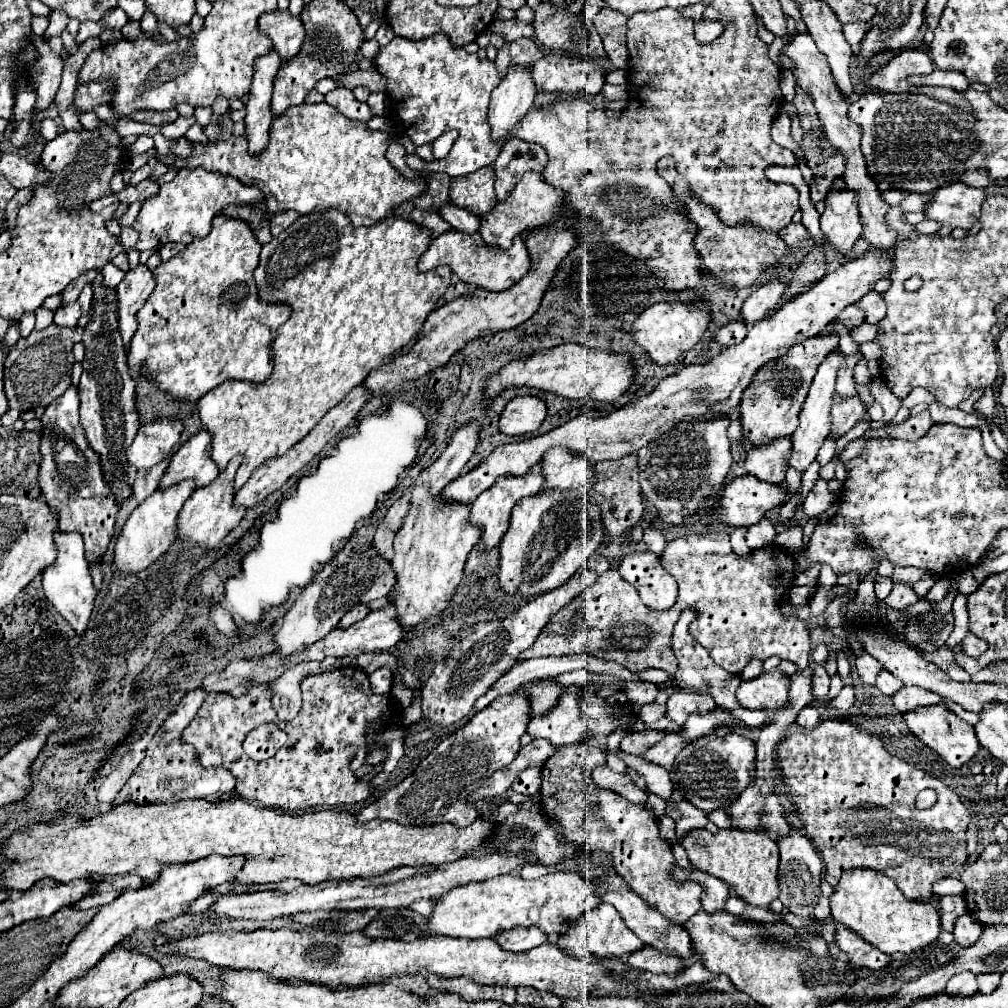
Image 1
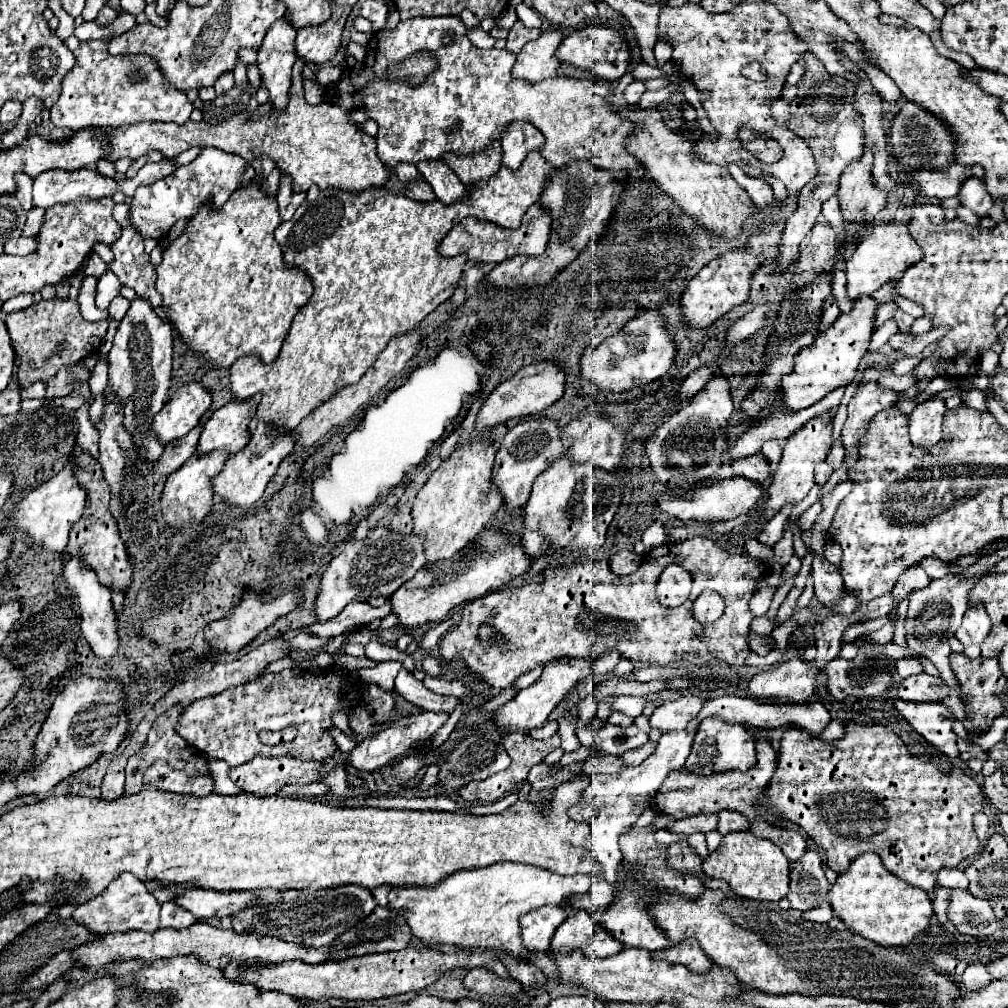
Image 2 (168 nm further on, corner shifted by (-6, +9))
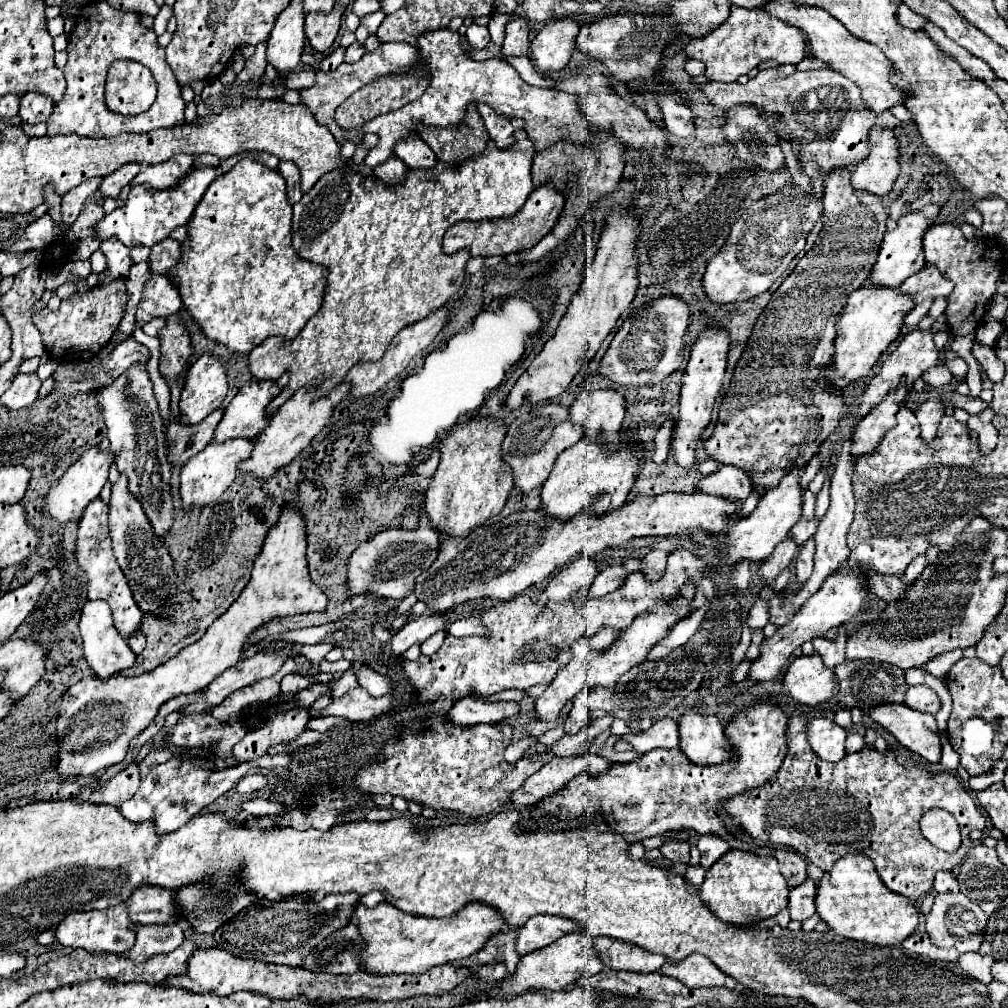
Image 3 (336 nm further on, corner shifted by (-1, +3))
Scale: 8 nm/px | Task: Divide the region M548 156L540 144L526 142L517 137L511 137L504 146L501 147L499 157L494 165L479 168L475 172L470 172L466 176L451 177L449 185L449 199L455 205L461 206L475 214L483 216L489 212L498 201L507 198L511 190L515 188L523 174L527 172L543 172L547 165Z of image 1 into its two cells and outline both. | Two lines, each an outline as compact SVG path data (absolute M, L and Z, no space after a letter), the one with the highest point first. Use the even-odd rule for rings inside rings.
M511 137L501 147L499 157L492 165L495 171L494 189L498 201L507 198L523 174L530 171L542 173L547 161L548 156L540 144Z
M492 165L479 168L466 176L451 177L449 199L475 216L483 216L498 202L494 182L495 171Z

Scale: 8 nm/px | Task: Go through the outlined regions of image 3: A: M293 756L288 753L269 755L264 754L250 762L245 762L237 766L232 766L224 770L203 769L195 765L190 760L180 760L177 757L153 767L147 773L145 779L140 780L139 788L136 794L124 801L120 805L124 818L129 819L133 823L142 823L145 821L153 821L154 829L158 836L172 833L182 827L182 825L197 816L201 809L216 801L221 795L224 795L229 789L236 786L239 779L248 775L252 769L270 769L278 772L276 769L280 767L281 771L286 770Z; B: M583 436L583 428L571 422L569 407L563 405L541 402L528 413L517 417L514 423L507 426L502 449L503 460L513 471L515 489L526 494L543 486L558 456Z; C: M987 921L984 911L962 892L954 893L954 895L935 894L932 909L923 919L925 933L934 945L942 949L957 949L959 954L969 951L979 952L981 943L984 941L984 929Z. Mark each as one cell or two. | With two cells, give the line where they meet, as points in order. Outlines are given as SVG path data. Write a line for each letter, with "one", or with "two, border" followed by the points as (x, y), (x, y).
A: one
B: one
C: one

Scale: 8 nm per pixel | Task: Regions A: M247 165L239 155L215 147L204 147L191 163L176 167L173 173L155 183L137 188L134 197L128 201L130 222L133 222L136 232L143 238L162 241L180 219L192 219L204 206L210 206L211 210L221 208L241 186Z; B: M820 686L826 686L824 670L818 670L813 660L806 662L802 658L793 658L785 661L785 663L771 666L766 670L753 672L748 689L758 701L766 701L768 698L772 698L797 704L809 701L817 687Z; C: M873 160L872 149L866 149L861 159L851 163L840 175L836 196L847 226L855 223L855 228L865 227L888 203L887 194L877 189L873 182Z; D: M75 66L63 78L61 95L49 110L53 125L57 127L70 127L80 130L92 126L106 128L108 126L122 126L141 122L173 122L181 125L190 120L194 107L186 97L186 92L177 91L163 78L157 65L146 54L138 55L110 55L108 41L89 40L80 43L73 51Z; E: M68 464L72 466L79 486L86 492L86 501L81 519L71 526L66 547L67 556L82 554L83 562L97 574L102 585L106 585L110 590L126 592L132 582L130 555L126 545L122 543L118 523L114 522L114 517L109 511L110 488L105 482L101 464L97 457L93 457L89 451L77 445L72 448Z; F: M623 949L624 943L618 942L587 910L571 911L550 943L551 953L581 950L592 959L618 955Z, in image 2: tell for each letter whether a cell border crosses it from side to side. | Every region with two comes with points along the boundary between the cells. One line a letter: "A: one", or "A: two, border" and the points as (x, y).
A: one
B: one
C: one
D: one
E: one
F: one

